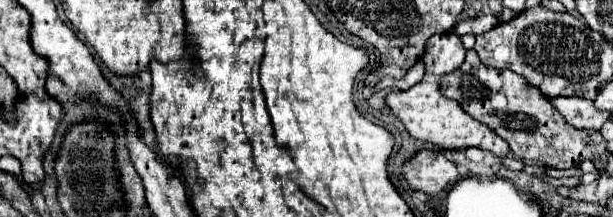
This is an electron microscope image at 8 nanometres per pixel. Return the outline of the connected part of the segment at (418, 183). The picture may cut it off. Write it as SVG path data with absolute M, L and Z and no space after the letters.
M435 150L417 152L403 166L403 176L407 178L411 188L427 194L441 194L461 178L457 166Z

